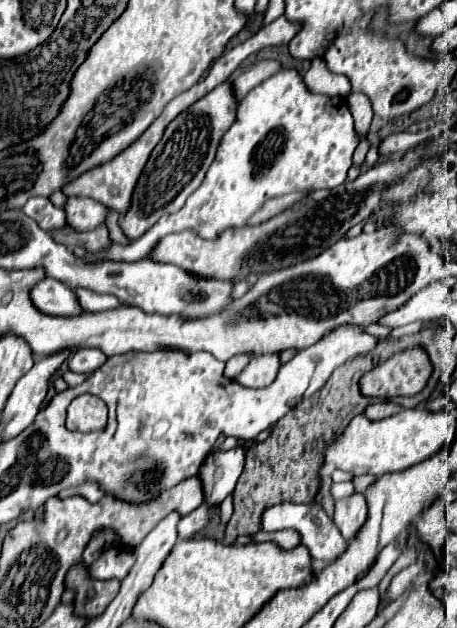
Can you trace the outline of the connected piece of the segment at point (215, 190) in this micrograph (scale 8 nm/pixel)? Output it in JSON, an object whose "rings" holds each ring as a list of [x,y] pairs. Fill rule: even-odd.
{"rings":[[[283,69],[277,75],[269,77],[265,83],[251,89],[241,101],[237,109],[237,119],[231,129],[223,135],[221,145],[217,149],[217,157],[211,163],[201,187],[187,199],[187,203],[173,215],[163,215],[159,223],[155,223],[145,235],[135,239],[131,245],[113,243],[113,251],[109,255],[87,255],[87,259],[145,259],[157,247],[157,243],[169,233],[195,231],[201,239],[217,239],[225,229],[245,227],[249,219],[263,207],[267,199],[287,195],[293,191],[315,191],[315,189],[331,189],[345,183],[347,169],[351,167],[351,155],[357,147],[357,137],[353,131],[353,115],[347,107],[347,101],[327,95],[317,95],[307,89],[303,77],[295,69]]]}

